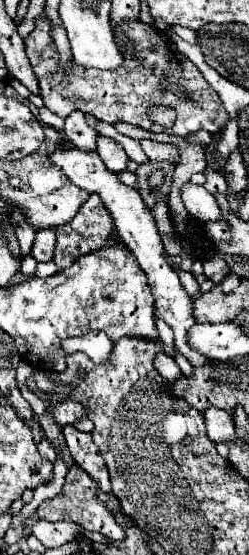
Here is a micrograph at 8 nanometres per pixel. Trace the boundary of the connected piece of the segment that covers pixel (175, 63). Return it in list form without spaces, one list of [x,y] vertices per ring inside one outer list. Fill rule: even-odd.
[[[42,17],[36,21],[34,33],[26,37],[26,53],[34,69],[34,75],[38,79],[40,97],[44,99],[46,109],[66,119],[74,109],[84,107],[84,113],[90,113],[106,123],[126,121],[126,123],[156,131],[156,125],[148,117],[148,111],[156,105],[166,105],[166,107],[176,109],[180,119],[176,119],[174,127],[160,127],[160,131],[168,131],[182,137],[200,129],[214,135],[214,131],[226,125],[228,113],[222,107],[222,101],[218,99],[216,91],[206,83],[206,79],[202,77],[202,73],[196,69],[194,63],[190,63],[184,55],[180,59],[176,45],[160,29],[146,25],[142,21],[130,21],[122,25],[120,31],[126,33],[138,45],[136,57],[132,53],[124,53],[122,67],[114,71],[98,71],[98,69],[82,69],[70,63],[66,69],[62,69],[58,67],[58,51],[50,37],[50,23],[44,21]],[[162,75],[166,75],[170,83],[182,85],[188,99],[180,99],[172,91],[166,91],[160,85]]]

